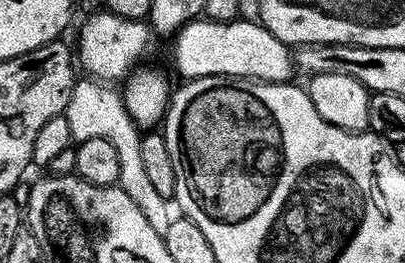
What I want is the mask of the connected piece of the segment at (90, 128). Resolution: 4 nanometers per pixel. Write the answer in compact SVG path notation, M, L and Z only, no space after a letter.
M89 77L79 78L71 91L70 102L67 103L62 115L67 119L73 140L81 142L86 139L104 138L110 140L110 143L117 148L118 161L121 164L119 188L126 191L130 199L138 205L138 209L142 211L150 227L163 236L171 221L172 213L168 211L169 204L158 195L158 191L151 186L150 179L147 178L142 160L142 133L129 112L126 111L121 92L107 82Z

